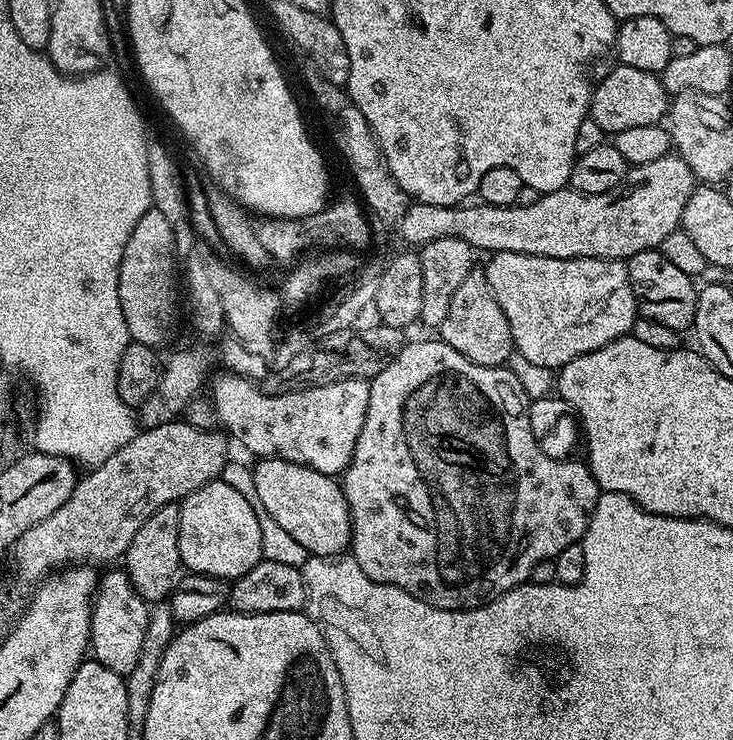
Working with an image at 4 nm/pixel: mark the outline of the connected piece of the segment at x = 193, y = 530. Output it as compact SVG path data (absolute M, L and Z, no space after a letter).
M219 478L209 484L203 484L198 490L191 492L184 500L179 501L180 521L178 522L178 554L180 563L189 573L197 572L203 576L213 576L229 582L242 574L254 570L258 562L264 559L262 554L262 529L258 526L258 518L254 518L254 510L250 502L234 490L225 480Z

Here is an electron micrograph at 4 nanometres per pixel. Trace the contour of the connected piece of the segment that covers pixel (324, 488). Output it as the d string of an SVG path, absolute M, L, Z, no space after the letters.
M265 456L251 465L254 490L258 490L258 498L266 511L274 517L274 522L290 534L290 538L302 542L309 556L336 558L349 551L352 542L352 515L344 497L341 481L335 476L318 474L318 470L310 470L301 464L286 462L277 456Z

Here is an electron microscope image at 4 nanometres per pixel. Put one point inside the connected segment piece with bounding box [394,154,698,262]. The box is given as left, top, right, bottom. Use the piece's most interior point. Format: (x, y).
(634, 217)

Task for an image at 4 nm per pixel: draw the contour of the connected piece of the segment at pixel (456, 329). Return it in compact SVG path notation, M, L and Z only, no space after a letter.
M472 271L462 282L462 286L454 290L454 298L446 314L446 322L440 324L438 336L444 343L458 350L462 358L478 366L499 368L507 365L514 353L510 322L506 322L506 314L502 314L502 306L498 306L483 271Z

